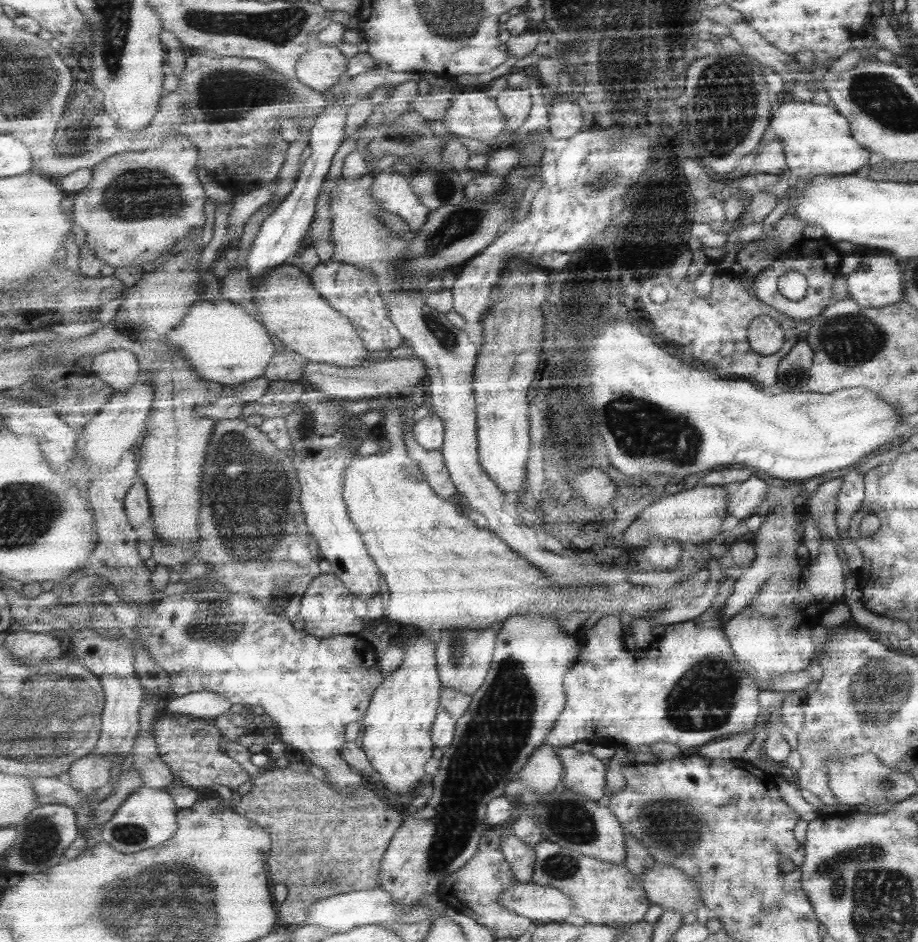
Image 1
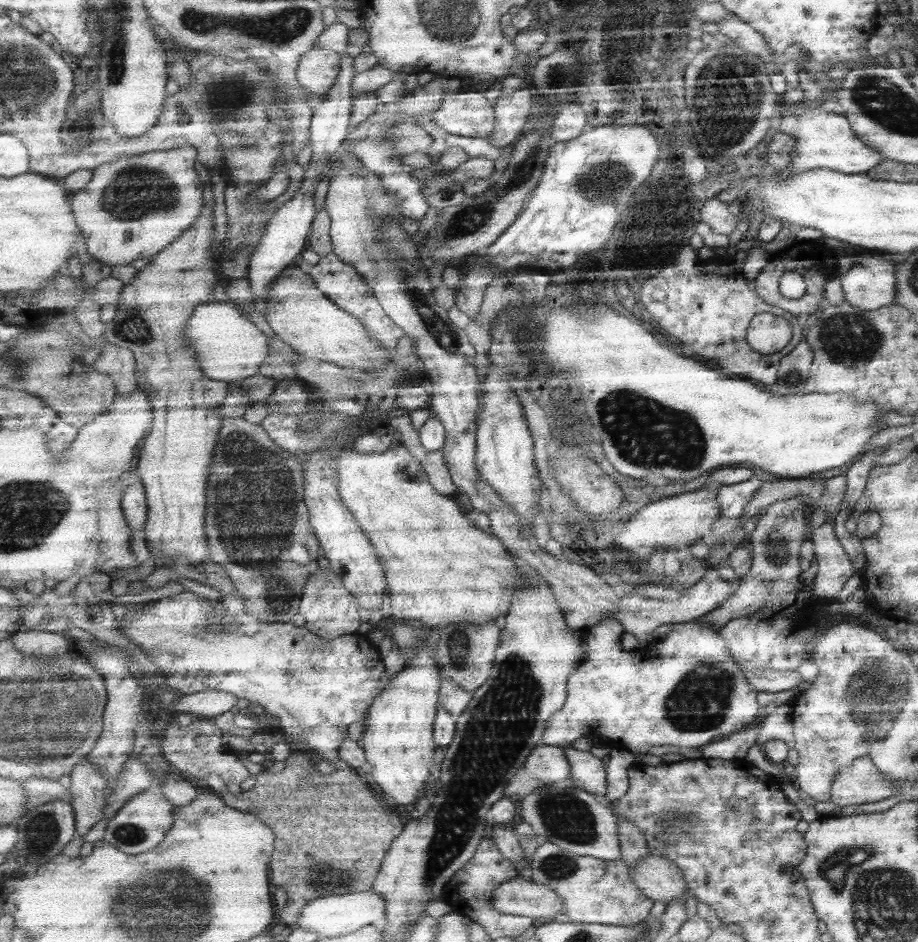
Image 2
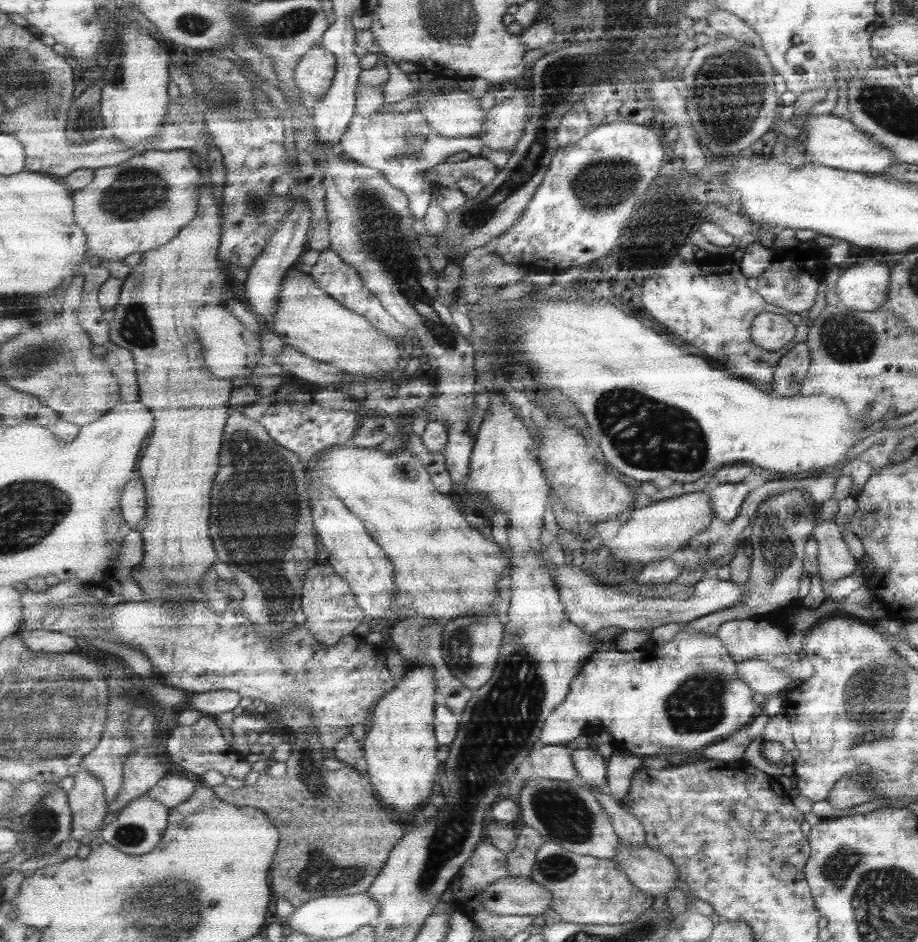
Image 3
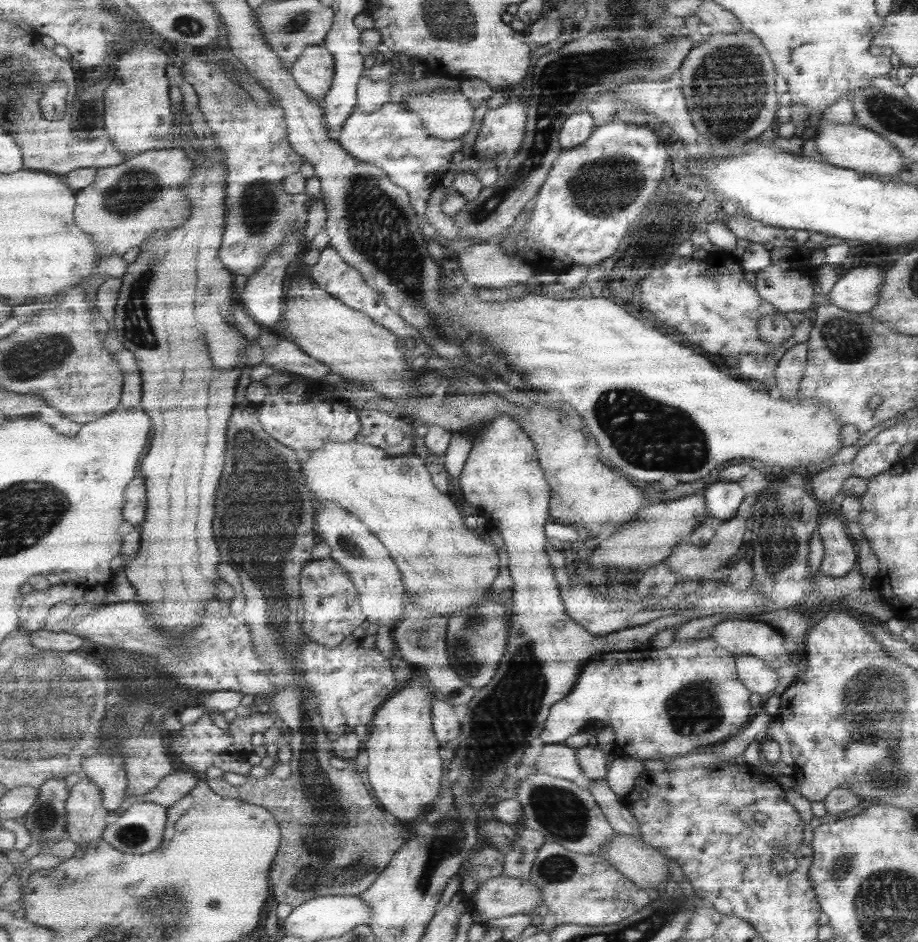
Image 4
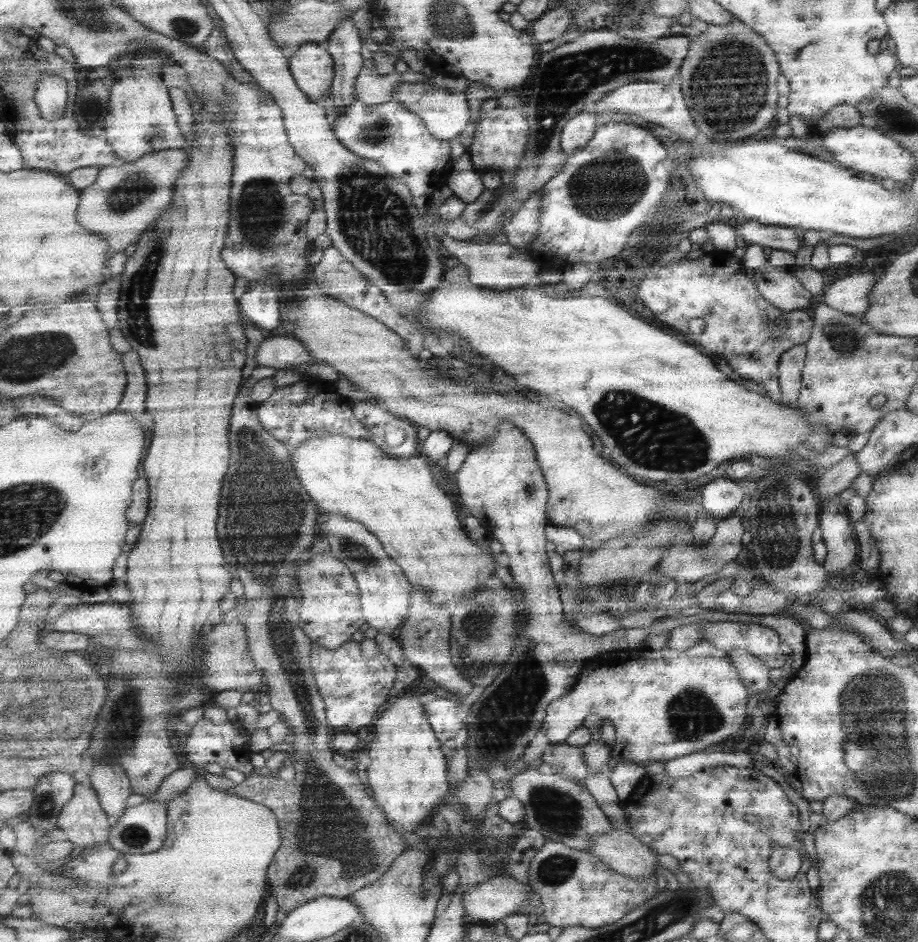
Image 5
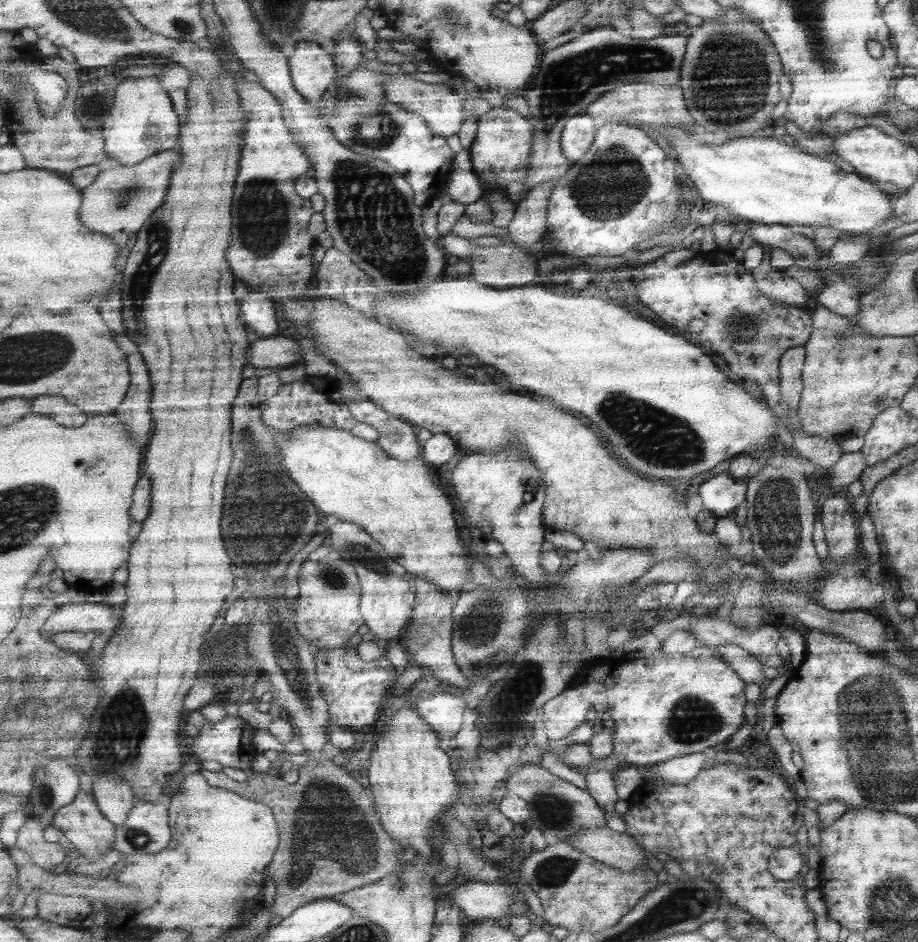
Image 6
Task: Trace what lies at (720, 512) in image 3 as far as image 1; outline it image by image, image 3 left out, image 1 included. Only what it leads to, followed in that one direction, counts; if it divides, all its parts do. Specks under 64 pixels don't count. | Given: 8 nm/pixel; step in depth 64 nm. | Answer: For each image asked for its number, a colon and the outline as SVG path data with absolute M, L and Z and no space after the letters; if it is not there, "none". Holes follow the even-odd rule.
1: M755 476L747 478L741 484L731 486L729 500L727 500L729 516L735 516L737 520L747 520L749 516L753 516L755 508L763 502L767 490L769 490L769 486Z
2: M749 478L741 484L733 484L733 486L721 486L717 490L717 500L719 500L719 508L721 508L721 518L741 518L743 510L747 506L747 500L751 498L751 494L755 494L759 490L759 482L757 478Z

